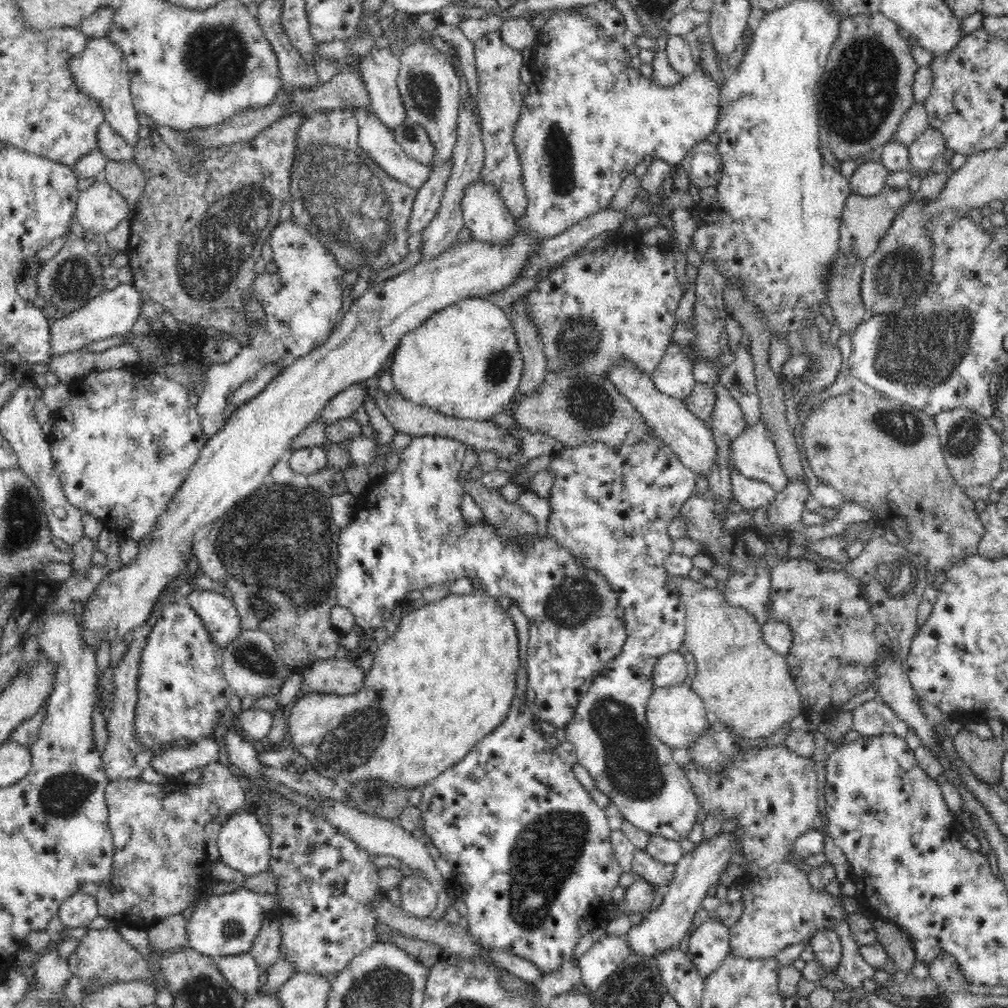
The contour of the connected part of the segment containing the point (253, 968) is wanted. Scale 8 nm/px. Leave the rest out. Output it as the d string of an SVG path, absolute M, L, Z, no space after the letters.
M249 952L242 954L224 956L215 958L218 967L226 981L240 993L244 993L246 997L254 996L257 992L258 976L260 971L254 958Z

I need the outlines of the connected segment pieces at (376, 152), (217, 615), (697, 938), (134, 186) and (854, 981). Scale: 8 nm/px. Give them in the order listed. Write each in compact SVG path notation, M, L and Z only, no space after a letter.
M360 107L359 109L354 109L352 111L358 121L358 142L364 149L364 152L366 152L366 154L370 154L372 160L375 160L376 164L378 164L380 168L383 168L388 176L406 183L409 187L416 190L422 188L422 185L431 175L431 167L410 158L402 150L402 147L398 144L398 142L396 142L393 131L384 125L384 123L382 123L382 121L374 113L368 112L368 109L364 109L364 107Z
M196 588L184 601L192 605L207 633L220 648L226 648L240 636L241 618L230 598L216 591Z
M708 918L689 934L689 952L701 978L710 976L728 957L729 927L721 920Z
M109 160L103 170L102 178L114 188L130 205L130 218L146 187L142 167L135 161Z
M839 927L835 931L838 933L842 946L841 961L836 973L846 986L857 990L858 987L863 987L863 980L874 976L877 968L868 965L859 954L860 947L854 941L849 928Z

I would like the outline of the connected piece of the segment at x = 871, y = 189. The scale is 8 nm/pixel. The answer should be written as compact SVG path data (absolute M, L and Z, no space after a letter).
M860 160L849 178L851 192L859 196L878 196L884 188L889 170L875 161Z

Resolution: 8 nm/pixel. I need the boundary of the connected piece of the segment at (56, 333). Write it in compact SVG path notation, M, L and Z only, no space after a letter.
M134 283L119 284L112 290L104 289L100 294L90 300L86 306L68 315L61 315L54 319L50 328L52 356L76 352L83 346L94 341L102 341L113 336L126 335L130 333L136 320L142 314L142 295L136 289Z

